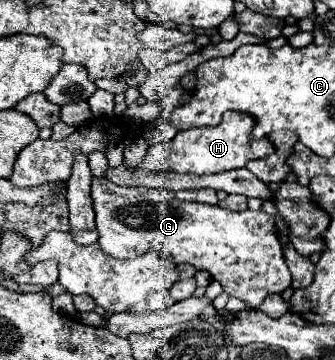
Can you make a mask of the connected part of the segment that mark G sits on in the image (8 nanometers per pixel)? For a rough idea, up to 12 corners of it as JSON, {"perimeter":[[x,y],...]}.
{"perimeter":[[91,181],[99,247],[205,269],[259,307],[291,287],[263,211]]}

